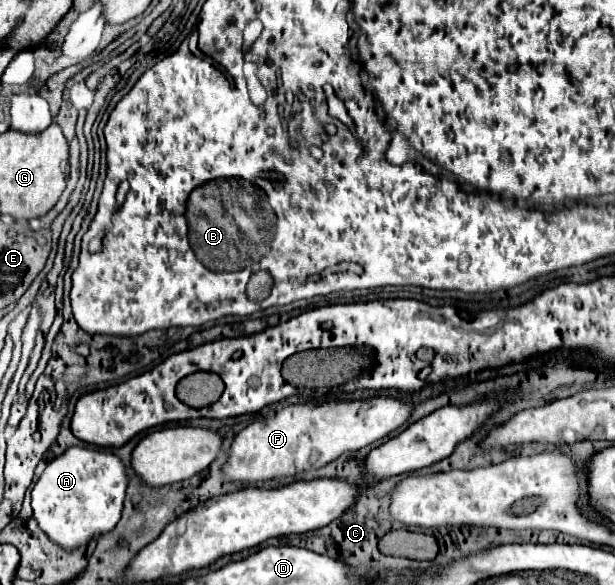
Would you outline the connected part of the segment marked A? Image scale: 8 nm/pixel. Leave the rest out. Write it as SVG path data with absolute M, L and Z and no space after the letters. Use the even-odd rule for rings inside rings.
M73 446L49 462L37 484L33 486L33 516L51 542L63 550L79 550L93 538L99 540L111 532L121 518L127 474L123 462L113 452L99 452Z

